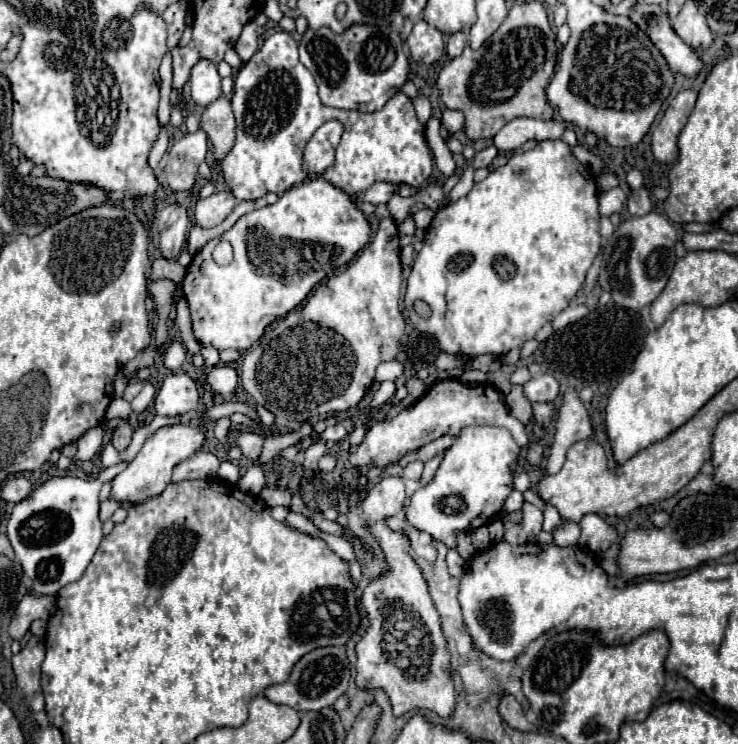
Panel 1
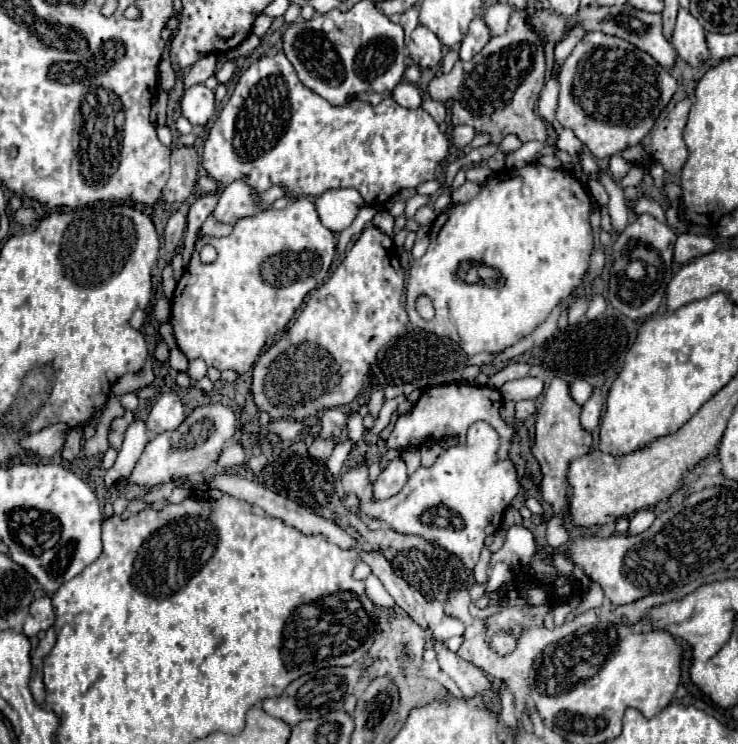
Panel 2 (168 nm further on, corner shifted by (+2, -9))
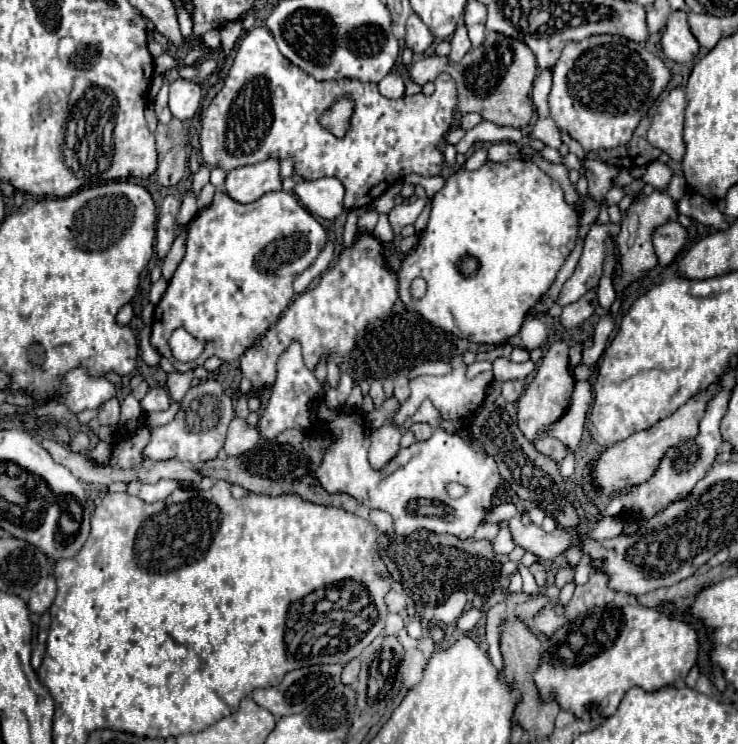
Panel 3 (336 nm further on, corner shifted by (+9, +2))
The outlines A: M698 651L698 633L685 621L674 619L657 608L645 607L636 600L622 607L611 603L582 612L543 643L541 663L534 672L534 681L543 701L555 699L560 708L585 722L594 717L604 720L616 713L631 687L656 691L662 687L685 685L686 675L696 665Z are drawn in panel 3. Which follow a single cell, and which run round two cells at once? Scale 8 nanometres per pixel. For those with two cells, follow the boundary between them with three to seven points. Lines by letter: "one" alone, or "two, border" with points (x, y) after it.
A: one

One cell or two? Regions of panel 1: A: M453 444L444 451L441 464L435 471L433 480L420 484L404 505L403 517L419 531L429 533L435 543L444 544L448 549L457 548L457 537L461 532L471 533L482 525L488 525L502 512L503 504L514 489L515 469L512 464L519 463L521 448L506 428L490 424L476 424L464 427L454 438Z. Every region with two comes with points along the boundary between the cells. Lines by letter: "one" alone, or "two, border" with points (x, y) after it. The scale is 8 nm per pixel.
A: one

